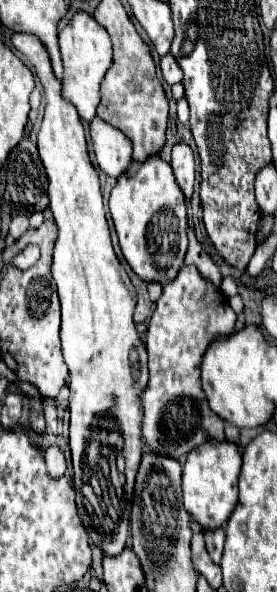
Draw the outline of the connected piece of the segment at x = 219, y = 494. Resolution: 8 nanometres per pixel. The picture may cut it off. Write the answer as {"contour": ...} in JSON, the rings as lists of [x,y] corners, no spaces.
{"contour":[[[207,440],[187,454],[183,466],[183,504],[203,528],[219,528],[229,520],[237,504],[237,476],[241,470],[241,450],[235,442]]]}

